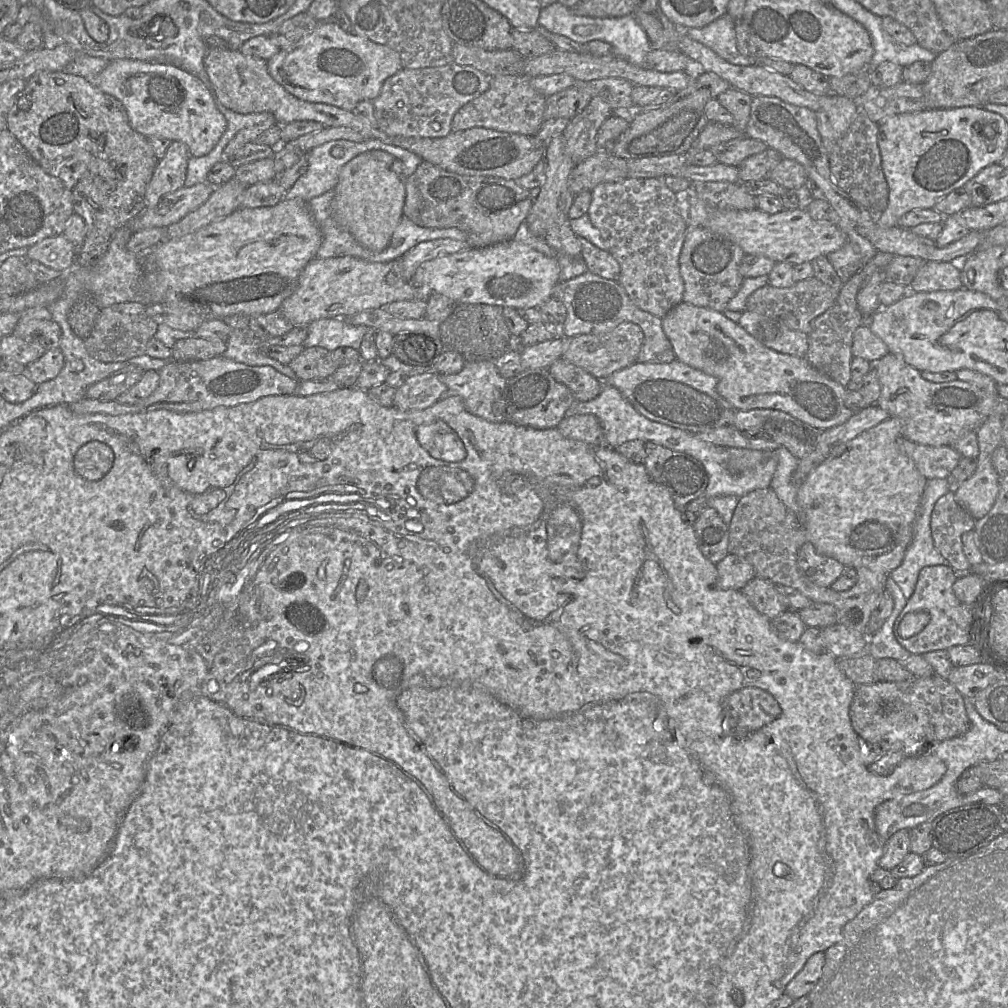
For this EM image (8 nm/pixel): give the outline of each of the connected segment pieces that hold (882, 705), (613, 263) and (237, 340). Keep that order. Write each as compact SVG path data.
M933 674L903 682L856 685L849 709L852 727L869 744L885 742L890 751L916 757L938 743L964 735L970 729L964 697L947 680Z
M578 237L581 245L581 258L588 271L608 280L617 281L620 276L620 265L609 251L601 250L587 239Z
M248 327L234 329L226 342L226 350L222 356L249 366L271 366L279 373L300 381L288 364L266 356L260 351L262 341L257 339Z

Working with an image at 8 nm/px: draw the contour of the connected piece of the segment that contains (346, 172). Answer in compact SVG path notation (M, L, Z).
M360 153L341 168L334 193L331 209L335 222L369 250L387 248L403 216L406 196L404 182L392 169L369 153Z

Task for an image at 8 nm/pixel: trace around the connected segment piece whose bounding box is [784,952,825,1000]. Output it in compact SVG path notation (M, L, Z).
M824 952L811 955L800 972L787 984L784 994L793 1000L807 996L818 982L824 963Z

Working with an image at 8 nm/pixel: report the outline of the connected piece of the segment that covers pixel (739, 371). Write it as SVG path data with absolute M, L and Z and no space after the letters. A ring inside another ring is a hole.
M681 302L662 319L662 327L674 349L676 359L714 376L718 380L717 392L735 410L780 410L821 430L847 422L855 413L845 406L847 389L815 369L805 357L783 354L766 347L723 312Z

